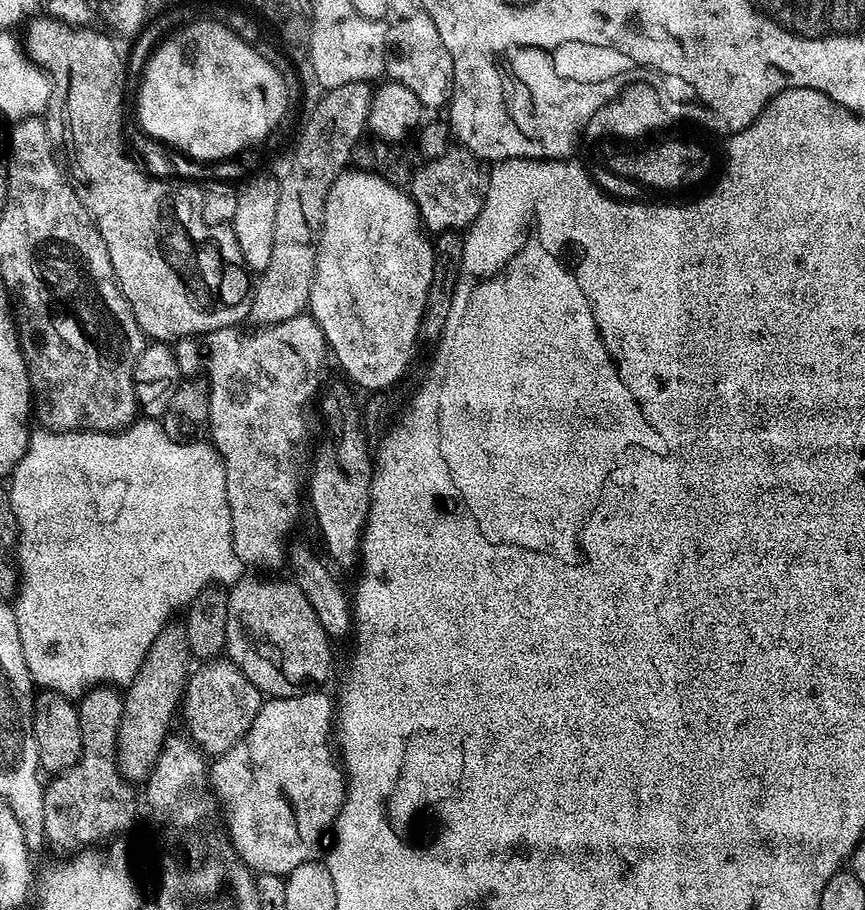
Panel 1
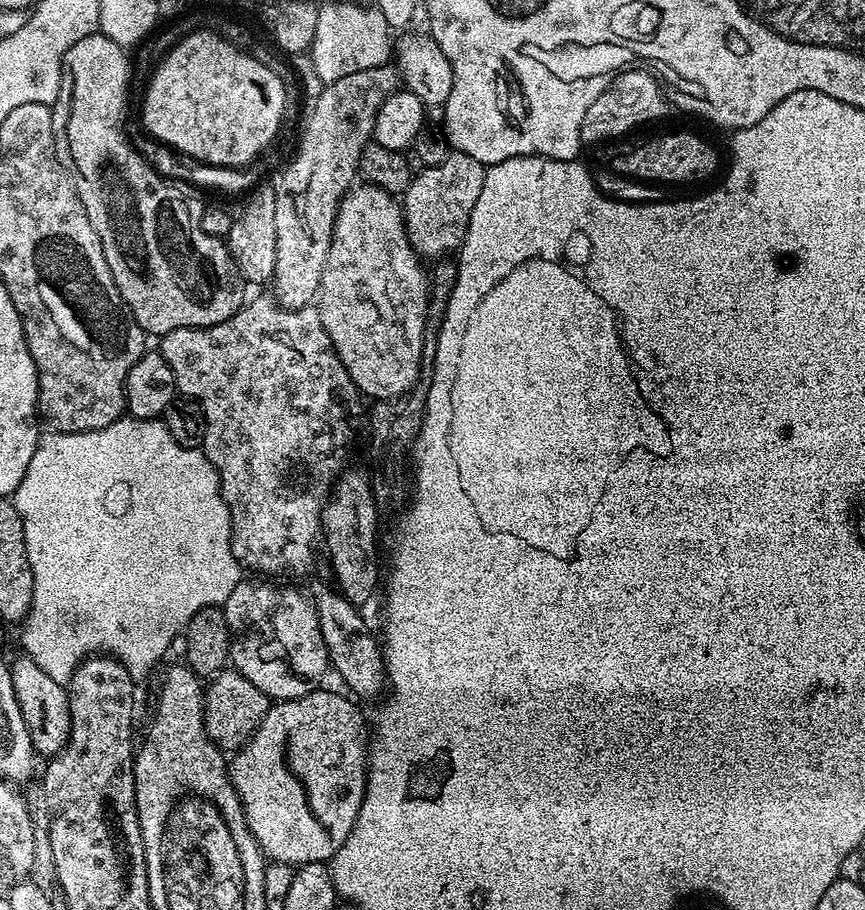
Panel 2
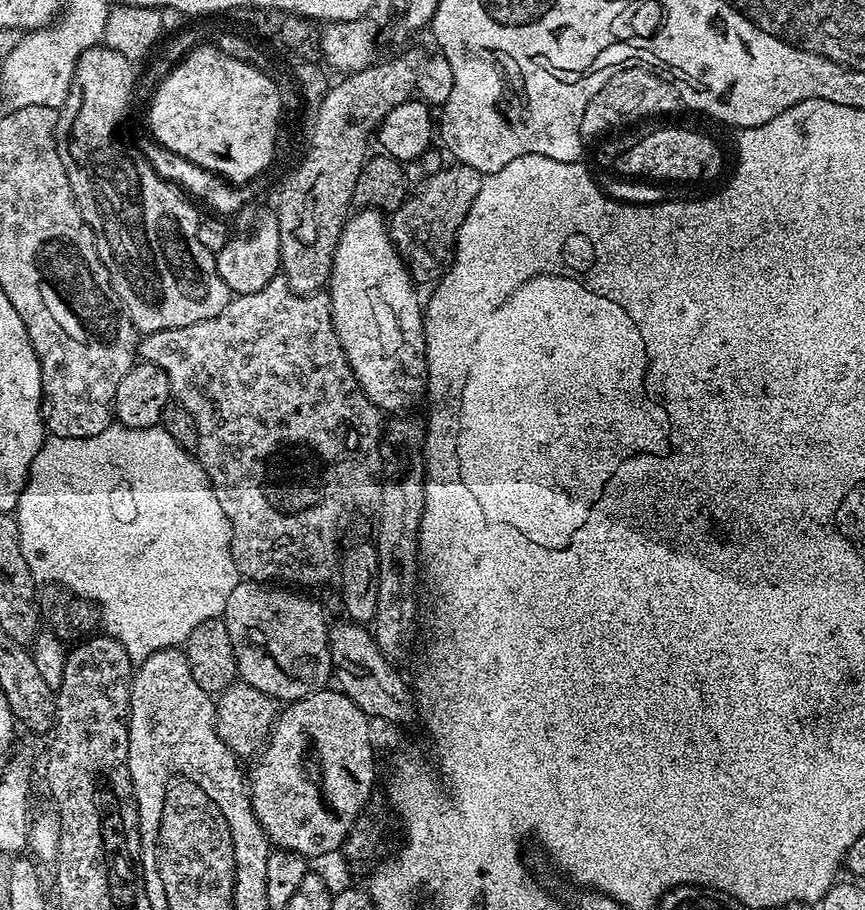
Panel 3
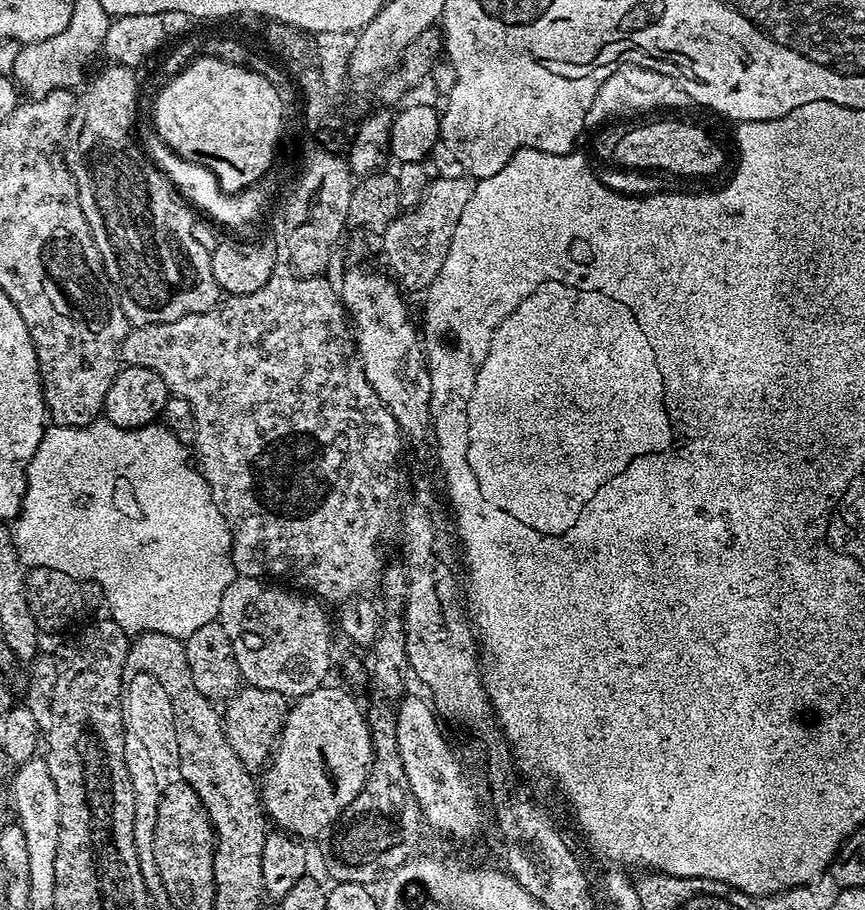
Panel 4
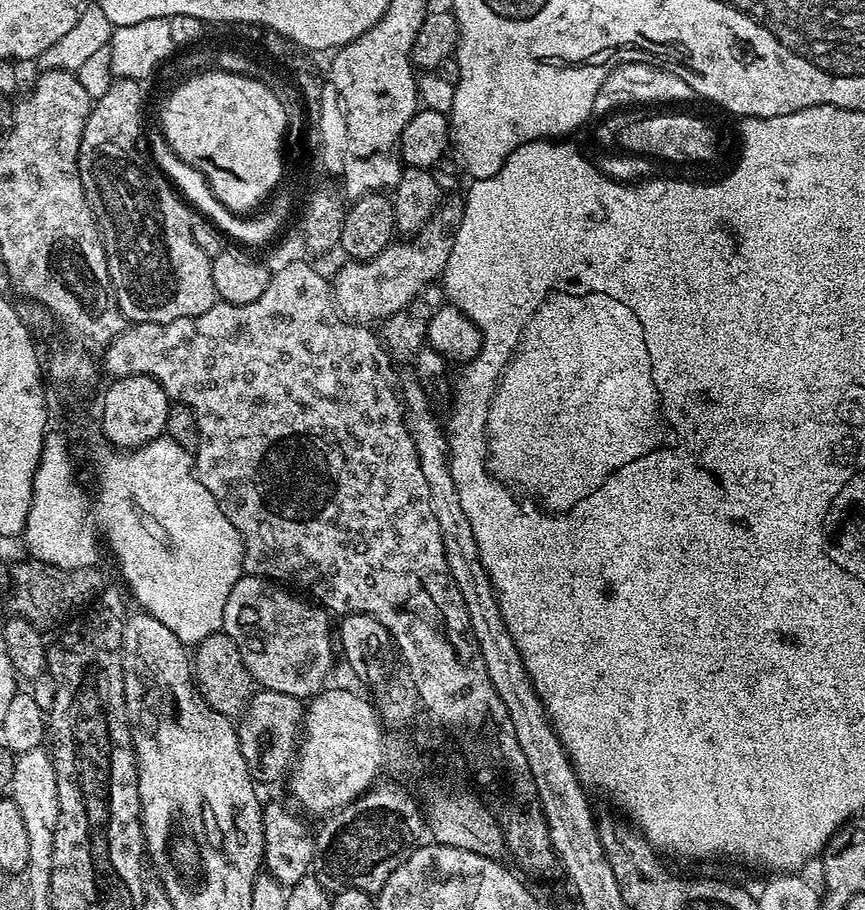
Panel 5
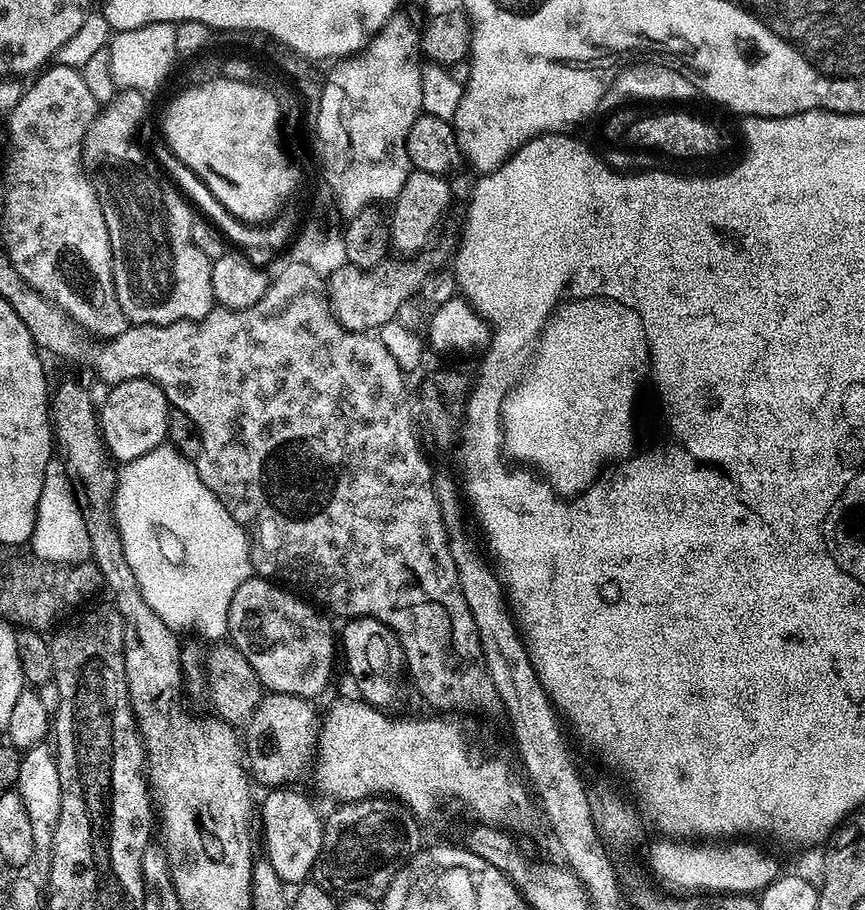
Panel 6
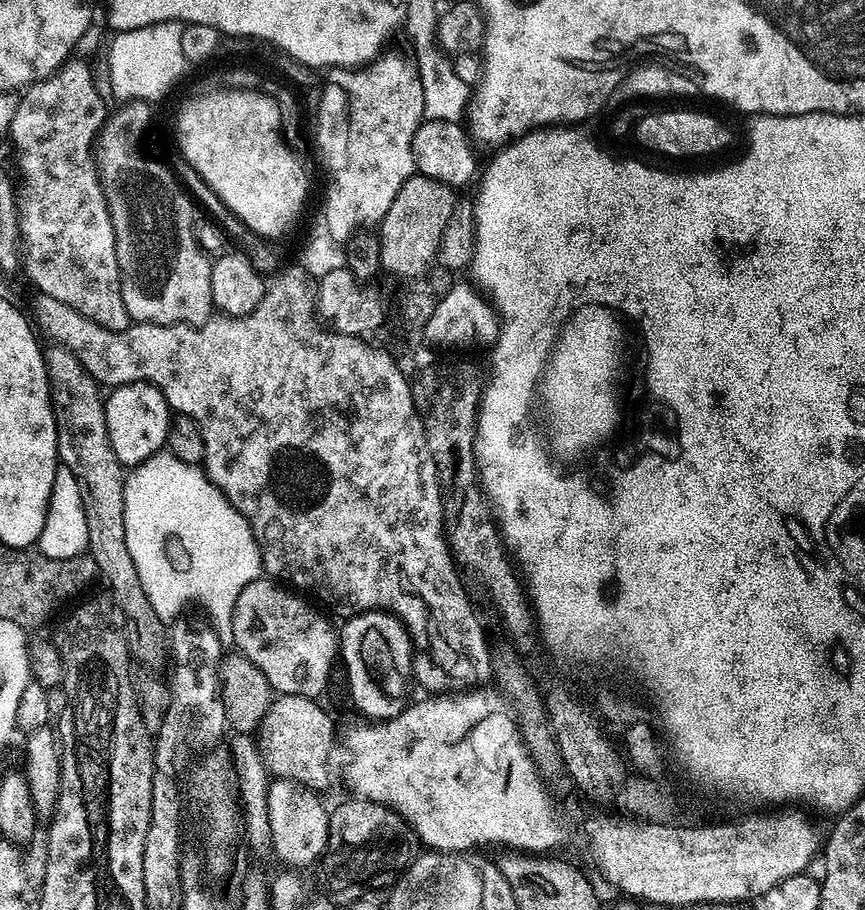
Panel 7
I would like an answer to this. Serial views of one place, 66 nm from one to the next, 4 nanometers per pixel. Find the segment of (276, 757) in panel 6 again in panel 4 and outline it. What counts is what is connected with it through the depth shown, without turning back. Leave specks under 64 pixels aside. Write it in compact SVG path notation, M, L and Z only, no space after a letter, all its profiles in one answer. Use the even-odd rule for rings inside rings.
M251 686L241 687L240 691L227 701L223 709L224 733L234 746L234 754L242 758L242 762L250 770L263 769L271 761L284 735L284 723L288 718L289 697L278 694L274 690L262 690Z

